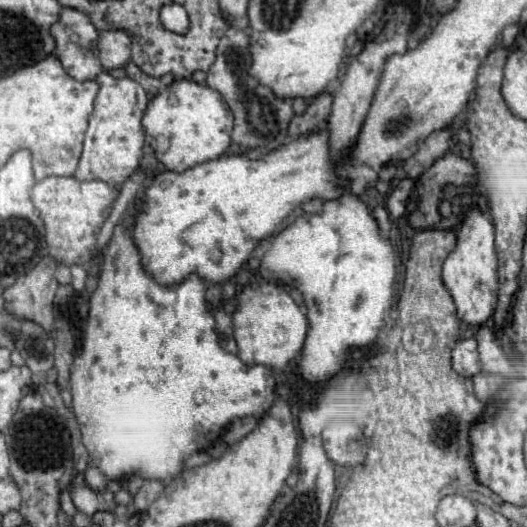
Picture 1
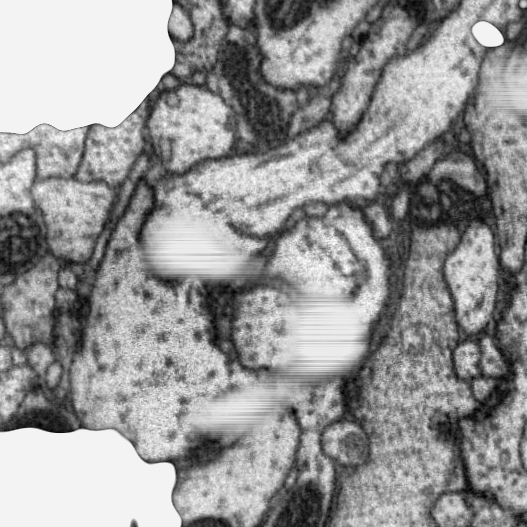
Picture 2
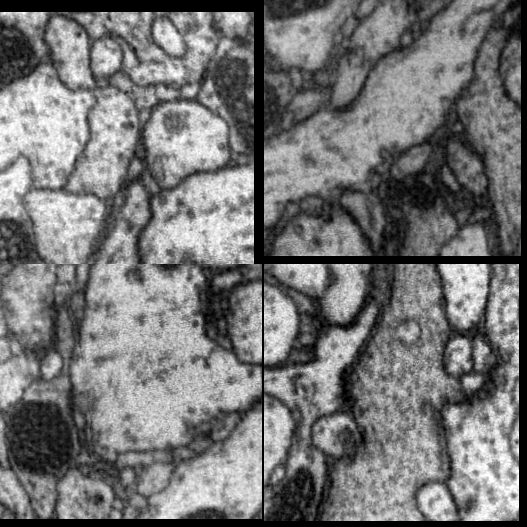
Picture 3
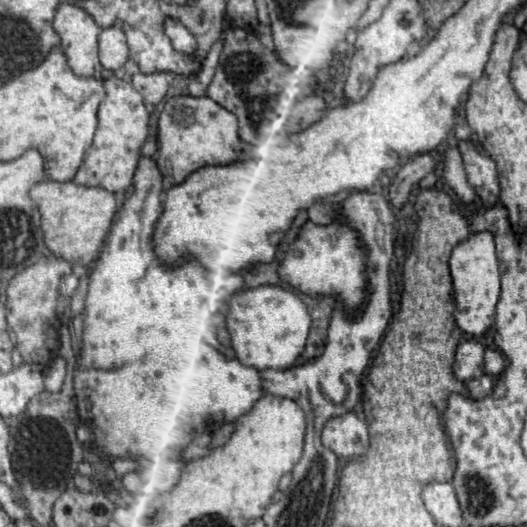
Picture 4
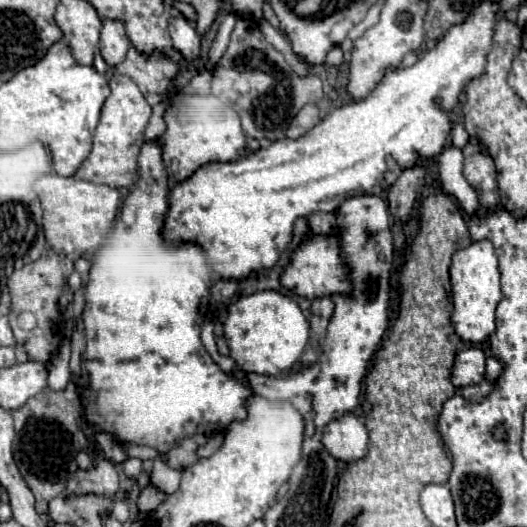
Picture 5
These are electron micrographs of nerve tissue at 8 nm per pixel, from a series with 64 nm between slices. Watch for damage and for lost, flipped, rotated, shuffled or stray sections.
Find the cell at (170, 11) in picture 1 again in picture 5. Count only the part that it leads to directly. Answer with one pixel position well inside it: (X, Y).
(186, 39)

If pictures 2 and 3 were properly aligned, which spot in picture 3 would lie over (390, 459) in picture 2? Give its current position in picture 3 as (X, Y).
(381, 452)

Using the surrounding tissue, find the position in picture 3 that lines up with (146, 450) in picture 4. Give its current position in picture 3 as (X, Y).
(143, 437)

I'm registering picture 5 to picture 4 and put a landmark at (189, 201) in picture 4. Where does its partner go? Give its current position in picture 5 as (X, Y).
(191, 197)

